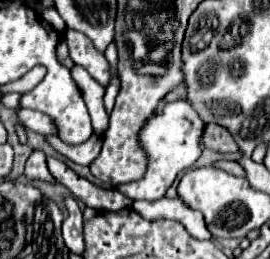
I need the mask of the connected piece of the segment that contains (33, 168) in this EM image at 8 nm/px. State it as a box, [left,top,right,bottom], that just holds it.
[25,152,55,182]

